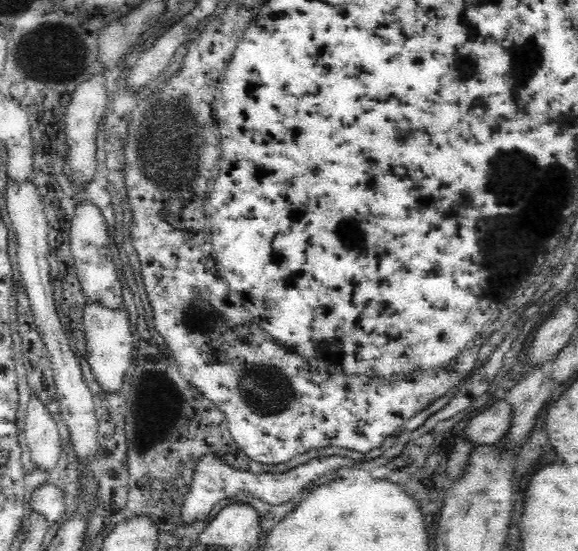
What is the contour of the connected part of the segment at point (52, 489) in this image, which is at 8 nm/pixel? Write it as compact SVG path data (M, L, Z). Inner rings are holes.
M44 482L36 486L31 494L29 504L33 511L44 516L50 525L66 513L62 489L50 482Z

